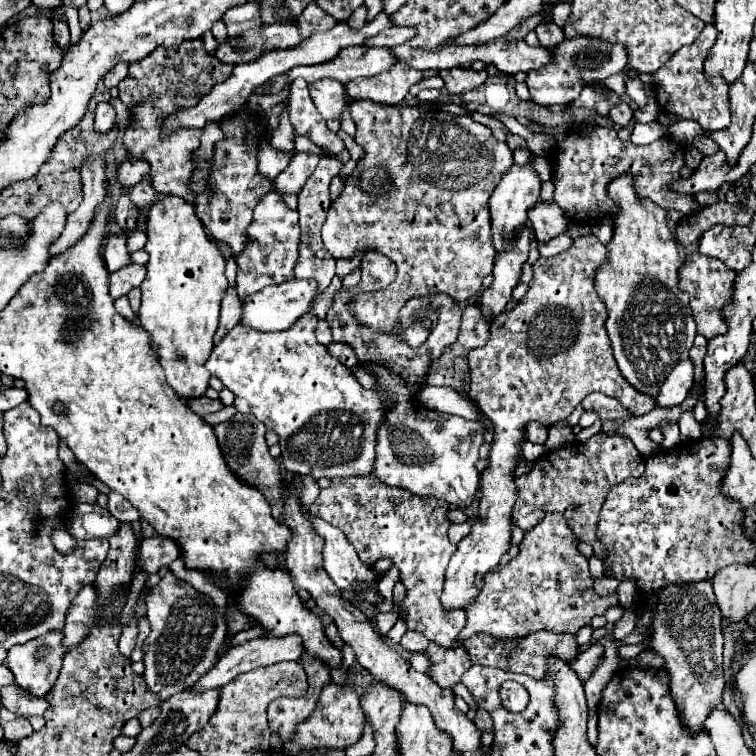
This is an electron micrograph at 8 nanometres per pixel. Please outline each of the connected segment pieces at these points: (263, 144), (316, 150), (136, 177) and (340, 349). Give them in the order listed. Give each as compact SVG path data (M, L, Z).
M260 139L256 143L256 149L258 149L258 171L268 181L274 181L290 163L290 155L272 149L272 145L266 139Z
M296 137L294 143L296 143L296 151L300 151L300 153L312 153L312 155L318 155L318 157L324 155L324 149L318 147L318 145L314 145L314 143L312 143L310 139L306 139L306 137Z
M128 153L126 159L122 163L118 163L118 181L124 187L132 187L132 185L138 185L142 181L152 183L150 163L146 159L138 159L138 157Z
M330 343L330 345L326 345L326 349L328 349L328 353L332 355L332 357L336 357L342 365L346 365L346 367L352 367L352 365L356 365L358 361L354 359L354 351L350 351L350 347L346 347L344 343Z

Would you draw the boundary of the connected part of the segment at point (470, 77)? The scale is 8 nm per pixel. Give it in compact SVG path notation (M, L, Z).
M458 67L458 69L450 69L450 71L440 71L440 77L444 79L444 85L450 95L462 95L470 89L480 87L488 79L488 73L486 73L486 69L474 71L474 69Z

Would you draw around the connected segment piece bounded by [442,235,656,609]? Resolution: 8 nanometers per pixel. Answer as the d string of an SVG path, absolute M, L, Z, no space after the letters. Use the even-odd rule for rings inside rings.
M594 235L576 237L572 247L556 257L538 259L532 265L534 277L528 285L528 293L516 303L510 313L500 313L494 317L490 327L490 339L484 347L470 349L468 367L470 367L470 397L478 403L482 413L494 423L494 445L490 451L490 467L482 473L482 499L480 499L480 521L472 525L472 531L458 543L456 553L450 559L446 569L442 605L446 609L464 609L474 601L482 589L482 577L498 565L500 557L508 551L510 545L510 525L512 525L512 505L516 499L514 477L510 475L516 467L516 457L520 455L518 443L524 439L524 425L528 421L538 421L544 425L554 425L556 421L566 419L588 393L604 393L618 399L630 415L644 415L656 407L654 399L636 391L620 373L610 339L606 333L606 307L600 301L594 289L594 271L606 259L606 247Z

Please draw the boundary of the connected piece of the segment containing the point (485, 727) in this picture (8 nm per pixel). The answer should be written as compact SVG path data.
M478 709L474 723L476 723L478 731L482 731L482 733L492 733L492 719L490 719L490 715L488 715L486 711Z

